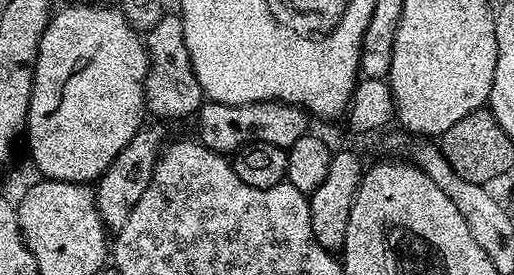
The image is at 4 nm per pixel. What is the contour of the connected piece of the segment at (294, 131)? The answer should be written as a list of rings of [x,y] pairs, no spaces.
[[[205,100],[198,110],[200,117],[200,144],[221,155],[231,155],[250,141],[274,143],[274,147],[288,150],[298,143],[310,131],[310,114],[308,110],[298,105],[282,103],[281,101],[259,101],[245,105],[227,105],[217,101]]]

